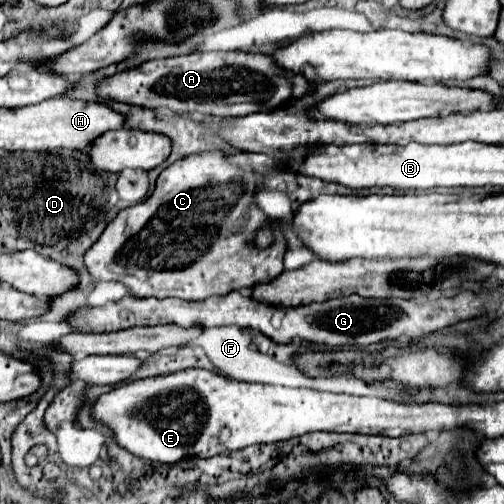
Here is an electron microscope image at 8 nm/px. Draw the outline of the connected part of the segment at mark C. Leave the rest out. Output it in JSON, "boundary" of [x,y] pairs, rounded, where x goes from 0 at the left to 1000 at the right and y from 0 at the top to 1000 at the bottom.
{"boundary":[[[413,300],[373,308],[329,331],[290,399],[242,415],[226,438],[210,446],[194,478],[167,502],[167,530],[183,558],[242,562],[262,589],[353,589],[365,597],[405,597],[421,585],[452,585],[456,577],[540,558],[563,538],[563,486],[540,494],[492,494],[484,478],[532,438],[532,431],[504,407],[504,371],[512,347],[500,335],[452,327],[440,300]]]}

